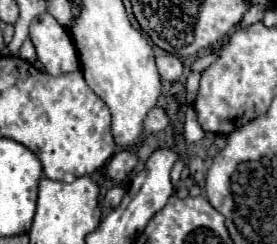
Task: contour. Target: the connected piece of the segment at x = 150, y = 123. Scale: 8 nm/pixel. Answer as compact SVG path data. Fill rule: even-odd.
M154 107L144 119L144 133L152 135L152 133L158 133L158 131L166 129L168 125L170 125L170 117L168 117L166 109L164 107Z

